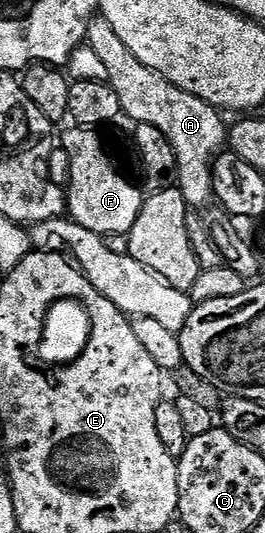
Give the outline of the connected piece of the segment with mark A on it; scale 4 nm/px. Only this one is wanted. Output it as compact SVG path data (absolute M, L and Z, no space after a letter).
M102 18L92 19L87 26L86 47L101 58L107 71L106 83L120 100L122 115L135 124L152 124L169 138L175 151L177 187L192 209L199 208L213 196L213 158L224 151L229 140L229 128L218 111L207 101L171 84L160 72L145 67L117 38L113 26Z

